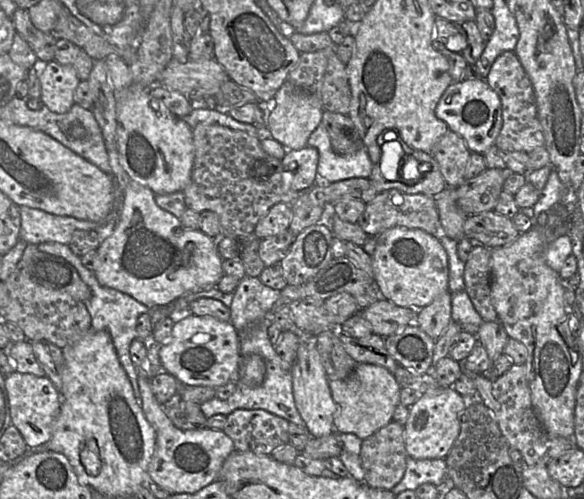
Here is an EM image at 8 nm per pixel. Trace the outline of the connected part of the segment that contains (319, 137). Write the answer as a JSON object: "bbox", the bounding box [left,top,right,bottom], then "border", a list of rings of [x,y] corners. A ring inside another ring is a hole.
{"bbox":[307,124,373,182],"border":[[[322,124],[309,136],[307,145],[318,151],[317,174],[322,182],[338,182],[350,178],[369,178],[373,169],[367,150],[361,147],[349,155],[335,153]]]}

